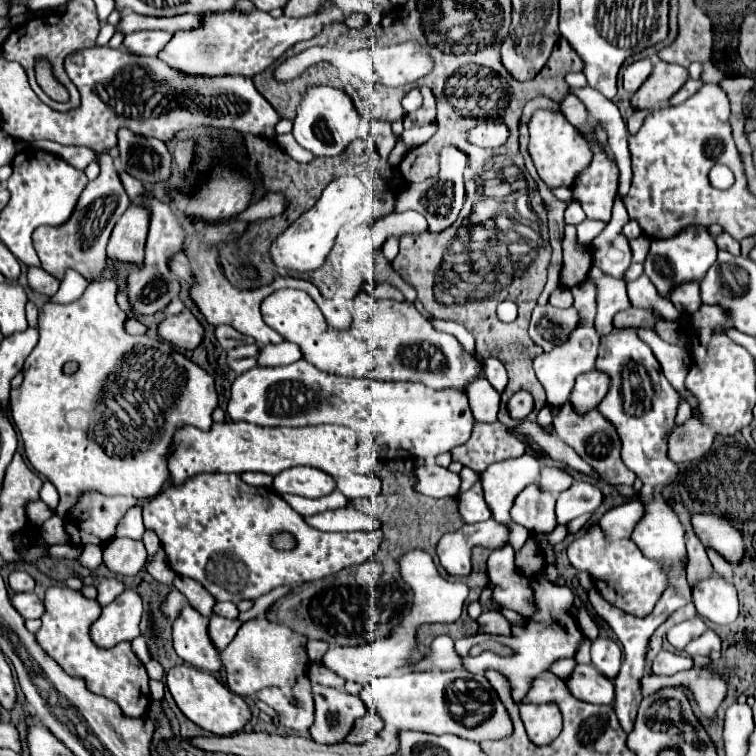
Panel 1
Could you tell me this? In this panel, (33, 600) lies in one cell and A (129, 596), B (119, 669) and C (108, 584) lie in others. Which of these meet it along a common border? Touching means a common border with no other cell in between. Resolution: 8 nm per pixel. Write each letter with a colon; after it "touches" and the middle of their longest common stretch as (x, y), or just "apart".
A: apart
B: touches (44, 608)
C: apart

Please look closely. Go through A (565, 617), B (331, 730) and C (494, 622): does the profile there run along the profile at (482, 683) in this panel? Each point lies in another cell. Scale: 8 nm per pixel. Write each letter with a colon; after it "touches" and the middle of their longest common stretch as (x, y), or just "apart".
A: touches (471, 671)
B: touches (363, 702)
C: apart

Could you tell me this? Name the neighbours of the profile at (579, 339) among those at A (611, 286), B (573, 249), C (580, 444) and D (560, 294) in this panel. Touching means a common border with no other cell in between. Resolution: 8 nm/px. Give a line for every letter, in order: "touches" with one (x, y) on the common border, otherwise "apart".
A: touches (596, 306)
B: touches (579, 283)
C: touches (562, 404)
D: touches (572, 296)

